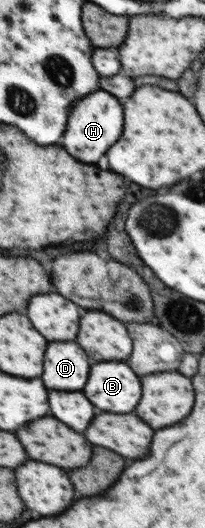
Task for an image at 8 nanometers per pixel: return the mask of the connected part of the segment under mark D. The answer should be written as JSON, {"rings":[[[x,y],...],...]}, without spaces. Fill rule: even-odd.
{"rings":[[[49,343],[43,383],[47,389],[83,389],[89,375],[89,357],[77,343]]]}

